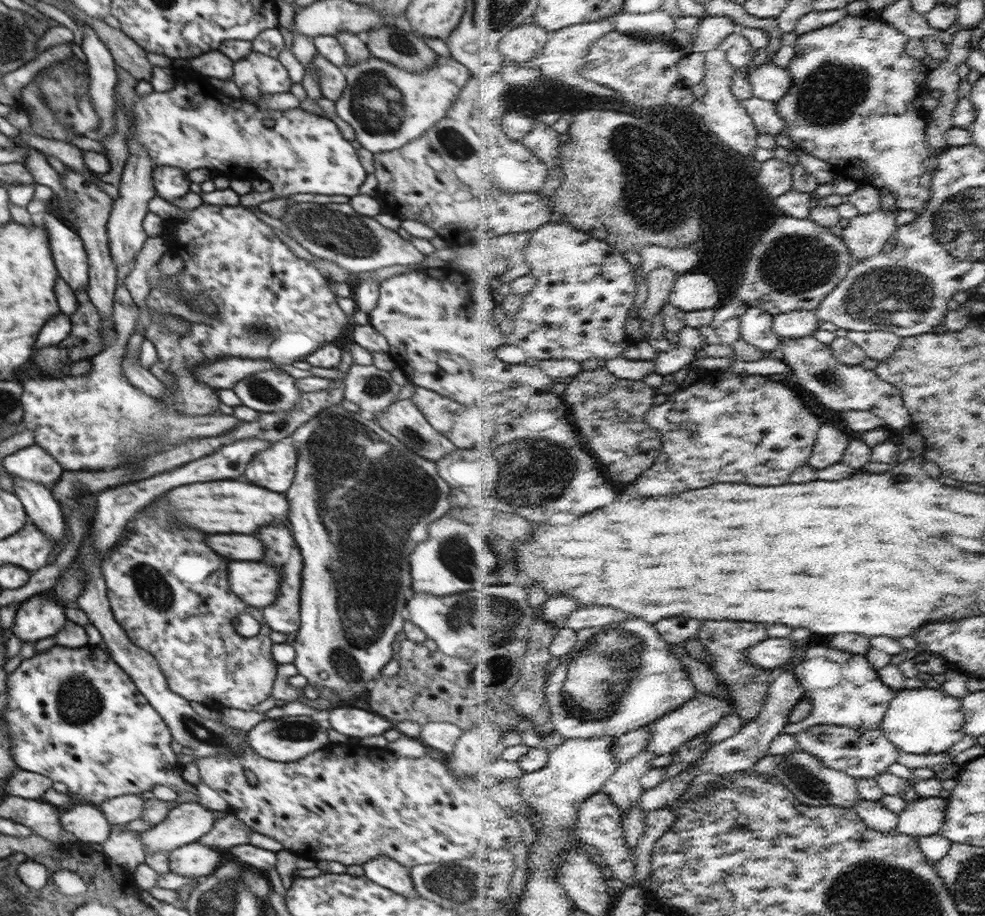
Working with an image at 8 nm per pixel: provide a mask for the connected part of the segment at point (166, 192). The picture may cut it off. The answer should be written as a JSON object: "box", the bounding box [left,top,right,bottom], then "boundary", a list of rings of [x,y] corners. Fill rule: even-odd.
{"box":[153,165,191,202],"boundary":[[[156,165],[153,170],[153,183],[156,196],[170,202],[189,192],[191,181],[182,169]]]}

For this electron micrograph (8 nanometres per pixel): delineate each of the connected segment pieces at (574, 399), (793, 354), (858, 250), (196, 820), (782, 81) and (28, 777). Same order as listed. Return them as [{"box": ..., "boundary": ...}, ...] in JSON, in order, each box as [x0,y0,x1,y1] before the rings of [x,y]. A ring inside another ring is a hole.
[{"box":[564,365,664,482],"boundary":[[[605,365],[595,370],[584,370],[576,376],[564,392],[564,399],[571,405],[572,418],[582,436],[586,438],[590,450],[608,468],[606,472],[614,482],[638,480],[644,472],[656,464],[664,448],[664,436],[648,426],[646,412],[650,412],[656,402],[655,387],[648,386],[645,379],[628,380],[612,374]]]},{"box":[780,335,913,432],"boundary":[[[816,335],[802,338],[782,337],[780,349],[784,352],[783,359],[794,369],[794,380],[812,392],[822,404],[836,408],[843,414],[850,409],[876,413],[883,418],[890,429],[899,432],[904,432],[906,428],[913,425],[913,416],[905,403],[903,392],[891,381],[884,380],[884,377],[880,376],[876,369],[868,370],[862,364],[843,364],[836,356],[833,345],[822,342]]]},{"box":[843,205,901,264],"boundary":[[[897,205],[896,211],[879,210],[851,219],[849,226],[844,229],[843,237],[851,248],[854,264],[884,254],[886,244],[894,236],[897,237],[901,228],[898,216],[900,208]]]},{"box":[138,803,216,854],"boundary":[[[180,803],[154,828],[138,832],[145,854],[172,850],[202,838],[216,822],[215,810],[200,803]]]},{"box":[748,61,794,103],"boundary":[[[766,61],[765,64],[759,64],[759,68],[750,68],[748,77],[753,85],[755,97],[775,103],[784,100],[794,87],[790,69],[782,68],[776,62]]]},{"box":[4,770,54,800],"boundary":[[[16,770],[4,784],[6,794],[22,797],[30,800],[41,800],[45,798],[48,789],[52,789],[54,781],[40,773]]]}]

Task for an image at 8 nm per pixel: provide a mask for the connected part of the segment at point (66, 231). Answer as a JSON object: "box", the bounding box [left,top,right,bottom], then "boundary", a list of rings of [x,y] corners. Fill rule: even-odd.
{"box":[44,213,88,292],"boundary":[[[44,213],[44,227],[57,271],[73,292],[88,287],[88,257],[81,236],[66,221]]]}

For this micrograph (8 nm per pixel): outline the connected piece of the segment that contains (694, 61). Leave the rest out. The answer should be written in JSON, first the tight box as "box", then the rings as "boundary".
{"box":[680,48,760,156],"boundary":[[[716,48],[710,52],[691,53],[680,63],[681,80],[684,83],[704,82],[707,86],[707,95],[703,98],[703,121],[724,143],[729,144],[744,156],[754,156],[754,150],[758,148],[760,131],[757,128],[754,117],[750,115],[745,103],[734,95],[732,86],[733,77],[737,68],[730,62],[728,53],[724,48]]]}

